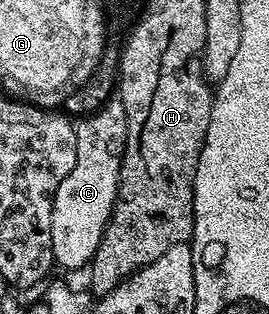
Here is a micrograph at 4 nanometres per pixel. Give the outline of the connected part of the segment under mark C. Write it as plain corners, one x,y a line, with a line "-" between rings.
112,98
75,124
77,162
57,186
51,211
51,241
55,263
60,269
85,268
97,254
101,238
111,221
115,198
119,195
119,167
127,145
125,106

